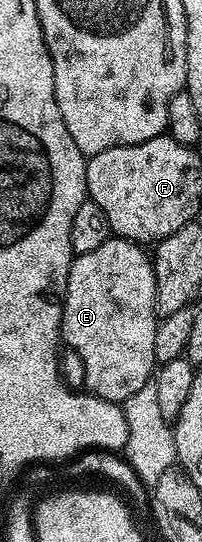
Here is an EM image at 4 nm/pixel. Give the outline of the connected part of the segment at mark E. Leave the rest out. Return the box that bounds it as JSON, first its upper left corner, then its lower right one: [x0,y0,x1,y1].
[60,235,160,403]

